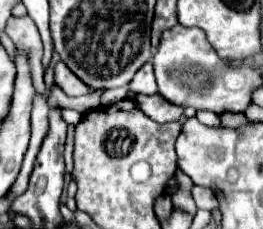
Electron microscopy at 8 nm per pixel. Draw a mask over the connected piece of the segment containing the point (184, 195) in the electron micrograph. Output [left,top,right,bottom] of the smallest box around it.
[172,171,196,213]

